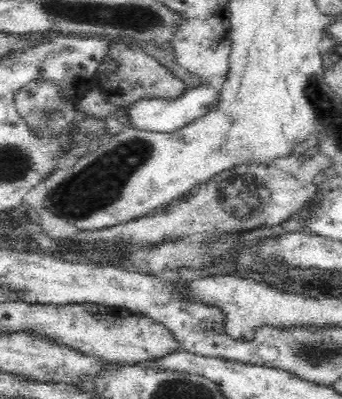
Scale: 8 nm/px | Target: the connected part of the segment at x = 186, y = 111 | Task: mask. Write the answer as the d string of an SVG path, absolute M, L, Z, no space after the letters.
M201 81L193 89L186 90L182 95L172 99L148 98L127 105L129 121L138 129L149 129L150 131L163 131L170 133L204 117L213 110L220 102L221 90L218 92L210 81Z

